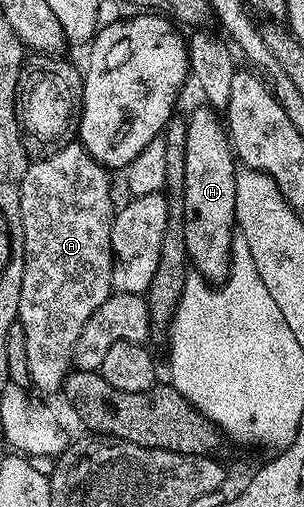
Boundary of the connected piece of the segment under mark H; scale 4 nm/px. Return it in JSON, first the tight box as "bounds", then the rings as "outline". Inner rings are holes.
{"bounds":[183,107,238,283],"outline":[[[208,107],[188,114],[186,123],[186,191],[183,202],[185,213],[185,250],[189,256],[188,264],[210,283],[220,283],[229,274],[231,259],[231,239],[235,232],[235,191],[237,190],[238,162],[235,160],[233,146],[229,143],[227,126],[214,110]]]}

